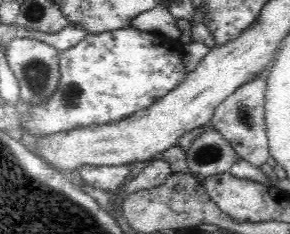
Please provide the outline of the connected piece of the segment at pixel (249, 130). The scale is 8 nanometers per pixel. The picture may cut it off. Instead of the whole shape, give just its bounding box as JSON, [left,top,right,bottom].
[211,72,269,167]

